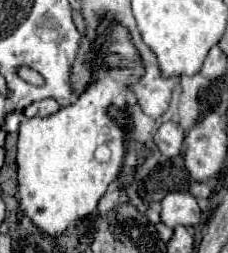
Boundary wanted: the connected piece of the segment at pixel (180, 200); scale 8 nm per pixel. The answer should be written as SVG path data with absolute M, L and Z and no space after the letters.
M171 192L161 200L161 222L169 228L197 226L201 222L201 210L197 200L189 192Z

